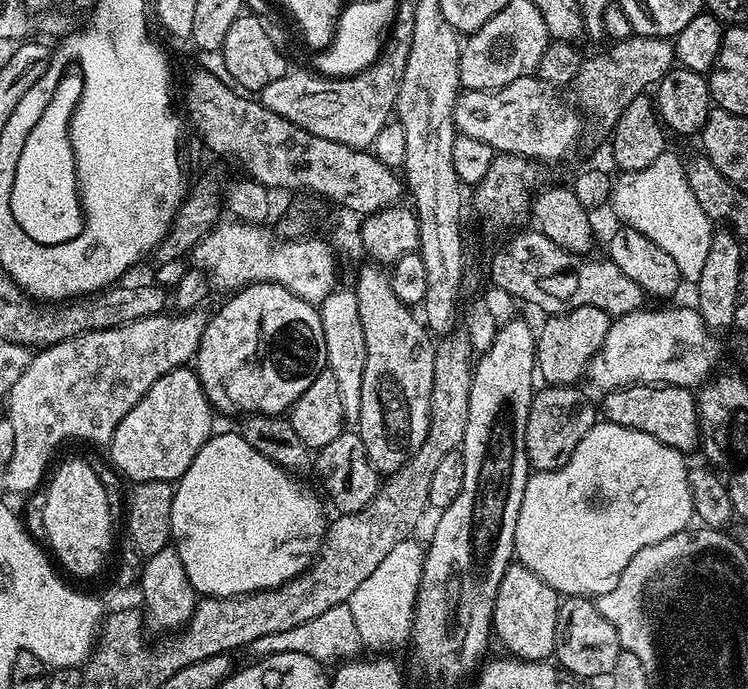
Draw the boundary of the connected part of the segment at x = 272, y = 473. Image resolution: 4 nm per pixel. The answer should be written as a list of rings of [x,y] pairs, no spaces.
[[[236,430],[224,432],[221,436],[220,433],[214,434],[204,443],[202,450],[198,450],[198,454],[194,458],[194,462],[190,462],[186,474],[182,474],[174,484],[176,493],[172,503],[171,539],[178,558],[182,558],[182,566],[186,566],[186,578],[190,578],[190,586],[194,586],[197,594],[204,598],[210,596],[238,596],[243,598],[252,592],[266,592],[282,586],[286,581],[294,579],[295,576],[300,576],[309,568],[312,561],[316,559],[326,535],[324,508],[316,501],[314,493],[304,493],[291,479],[295,480],[280,465],[270,462],[270,458],[258,454],[258,450],[254,450],[254,446],[250,446],[250,442],[243,440],[239,431]]]

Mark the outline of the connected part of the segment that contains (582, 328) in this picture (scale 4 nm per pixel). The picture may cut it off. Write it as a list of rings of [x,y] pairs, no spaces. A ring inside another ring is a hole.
[[[578,306],[569,312],[552,314],[541,328],[538,328],[538,339],[536,342],[536,368],[538,376],[544,379],[545,385],[567,384],[576,386],[585,379],[588,371],[588,363],[592,361],[592,355],[606,342],[606,334],[610,330],[613,317],[606,314],[606,310],[598,310],[598,306]]]

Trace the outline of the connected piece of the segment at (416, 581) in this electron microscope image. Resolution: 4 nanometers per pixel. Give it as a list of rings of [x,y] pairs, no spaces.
[[[409,538],[396,543],[394,548],[390,550],[390,553],[386,554],[386,558],[378,564],[377,569],[354,590],[354,593],[346,601],[360,633],[363,645],[367,649],[369,647],[374,649],[374,652],[392,650],[388,648],[402,643],[405,645],[411,637],[413,610],[416,608],[417,592],[420,589],[425,553],[423,545],[419,545],[415,540],[414,538]]]

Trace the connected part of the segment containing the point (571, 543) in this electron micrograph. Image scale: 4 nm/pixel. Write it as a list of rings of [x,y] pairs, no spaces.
[[[597,422],[588,431],[586,438],[582,438],[582,442],[578,442],[578,446],[570,454],[570,462],[566,462],[566,466],[555,468],[553,472],[533,471],[529,475],[522,498],[522,506],[518,510],[515,559],[530,570],[534,570],[534,574],[538,574],[538,578],[542,578],[542,582],[546,582],[557,594],[563,594],[565,597],[595,598],[614,590],[622,570],[626,570],[630,558],[634,558],[634,554],[638,554],[638,550],[642,550],[642,546],[654,546],[658,542],[662,542],[662,538],[670,538],[670,534],[678,534],[693,523],[690,486],[687,485],[689,465],[684,464],[684,460],[686,460],[685,453],[658,442],[658,438],[654,438],[650,434],[642,434],[638,430],[630,430],[626,426]]]

